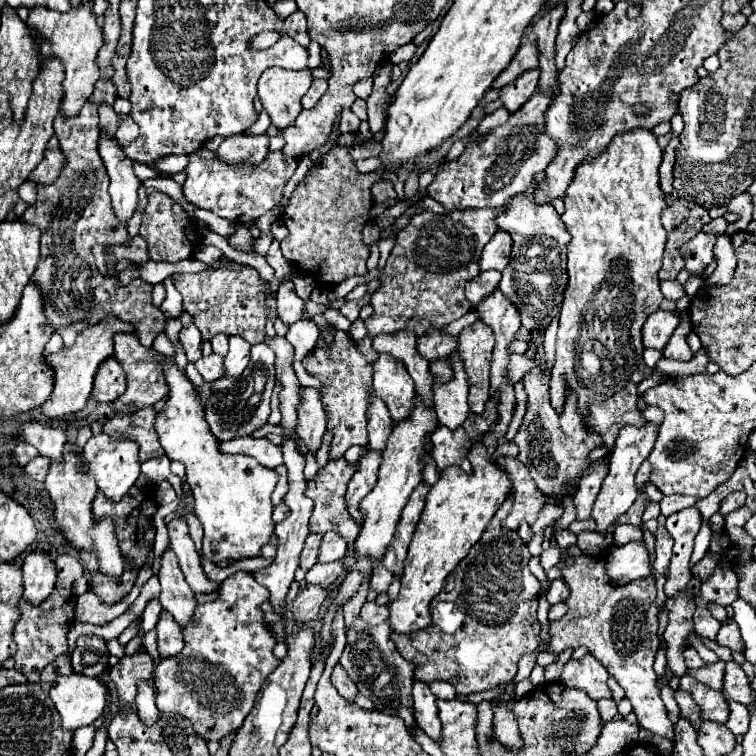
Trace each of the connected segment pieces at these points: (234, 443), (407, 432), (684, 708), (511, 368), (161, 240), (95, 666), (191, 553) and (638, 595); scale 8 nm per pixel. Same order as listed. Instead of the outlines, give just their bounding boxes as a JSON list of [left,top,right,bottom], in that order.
[[220,437,282,469],[354,397,438,569],[674,689,702,729],[508,353,538,385],[140,189,200,263],[72,635,108,677],[168,515,218,593],[546,545,676,741]]

